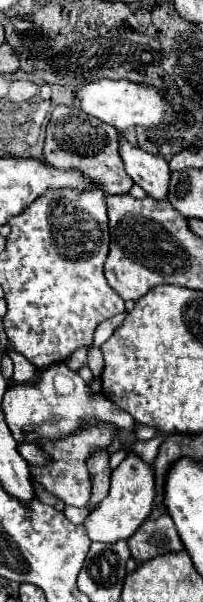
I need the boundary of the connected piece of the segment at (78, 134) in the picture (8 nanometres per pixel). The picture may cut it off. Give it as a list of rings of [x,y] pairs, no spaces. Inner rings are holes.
[[[58,105],[52,111],[50,123],[46,127],[44,159],[58,169],[70,169],[70,167],[80,169],[84,175],[92,177],[100,185],[100,189],[106,191],[108,195],[128,193],[128,189],[132,187],[132,179],[126,173],[124,163],[120,159],[118,139],[120,139],[120,133],[108,123],[102,123],[100,119],[86,115],[78,107]]]

